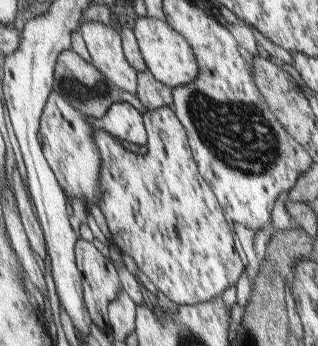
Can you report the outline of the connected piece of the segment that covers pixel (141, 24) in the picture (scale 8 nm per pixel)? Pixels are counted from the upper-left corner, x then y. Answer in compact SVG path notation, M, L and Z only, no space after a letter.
M138 17L130 24L134 33L143 63L155 81L159 81L168 88L187 86L199 73L195 52L187 40L167 21Z

